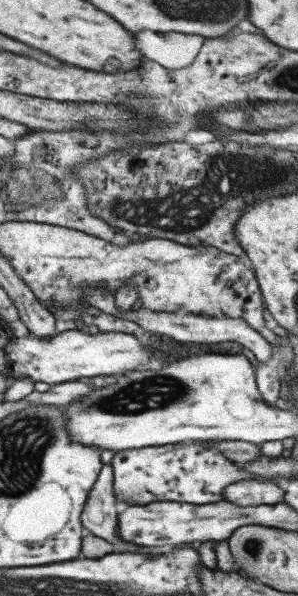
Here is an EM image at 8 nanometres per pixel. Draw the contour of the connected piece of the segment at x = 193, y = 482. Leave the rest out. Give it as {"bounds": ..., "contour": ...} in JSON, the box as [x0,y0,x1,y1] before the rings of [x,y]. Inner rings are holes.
{"bounds":[111,443,259,507],"contour":[[[177,443],[163,447],[145,447],[119,451],[111,459],[113,493],[115,499],[141,507],[143,503],[189,503],[193,507],[223,501],[223,489],[239,481],[259,481],[253,473],[245,471],[239,463],[229,461],[223,451],[209,443]]]}

